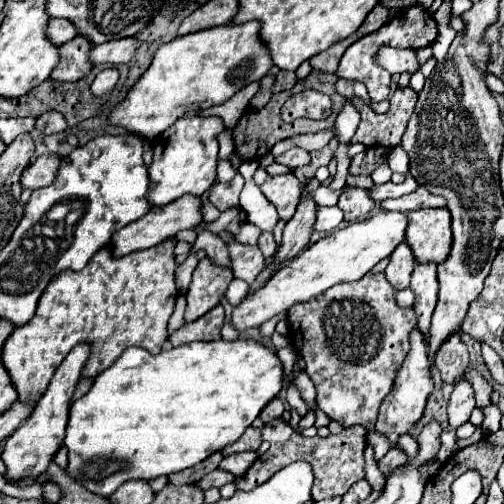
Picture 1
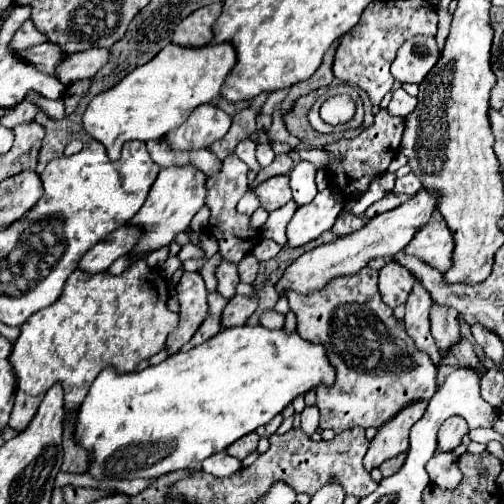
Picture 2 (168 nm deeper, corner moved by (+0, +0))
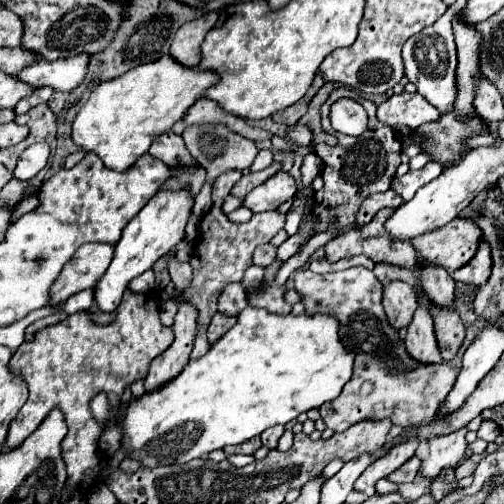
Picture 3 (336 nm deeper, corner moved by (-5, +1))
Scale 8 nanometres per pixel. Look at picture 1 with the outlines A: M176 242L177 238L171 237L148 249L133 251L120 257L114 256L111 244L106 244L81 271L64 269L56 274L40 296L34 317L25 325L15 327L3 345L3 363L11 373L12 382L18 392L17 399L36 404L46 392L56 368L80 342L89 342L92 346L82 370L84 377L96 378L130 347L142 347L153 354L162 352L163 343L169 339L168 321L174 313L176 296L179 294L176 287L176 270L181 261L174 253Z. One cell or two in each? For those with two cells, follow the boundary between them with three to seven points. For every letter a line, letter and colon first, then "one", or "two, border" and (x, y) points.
A: one

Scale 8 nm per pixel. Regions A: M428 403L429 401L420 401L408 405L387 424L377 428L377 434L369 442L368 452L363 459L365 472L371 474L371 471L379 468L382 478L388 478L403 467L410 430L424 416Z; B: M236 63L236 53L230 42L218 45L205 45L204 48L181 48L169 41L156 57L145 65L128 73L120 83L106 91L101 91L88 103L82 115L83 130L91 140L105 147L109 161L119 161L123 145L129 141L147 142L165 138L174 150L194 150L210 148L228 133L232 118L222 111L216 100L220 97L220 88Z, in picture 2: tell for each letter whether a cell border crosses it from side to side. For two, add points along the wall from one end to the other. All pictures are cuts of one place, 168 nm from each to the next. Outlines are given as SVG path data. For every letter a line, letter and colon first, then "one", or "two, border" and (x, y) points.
A: two, border (406, 452), (400, 452), (385, 460), (378, 467)
B: two, border (215, 101), (200, 104), (178, 126), (172, 128), (165, 137)

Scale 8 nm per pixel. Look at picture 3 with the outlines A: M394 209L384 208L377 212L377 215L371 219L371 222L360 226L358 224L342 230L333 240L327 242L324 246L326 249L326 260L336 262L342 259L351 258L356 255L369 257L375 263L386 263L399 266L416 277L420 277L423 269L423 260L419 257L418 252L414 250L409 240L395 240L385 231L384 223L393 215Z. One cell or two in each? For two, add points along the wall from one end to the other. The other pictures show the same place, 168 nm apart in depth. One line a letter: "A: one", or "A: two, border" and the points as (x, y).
A: one

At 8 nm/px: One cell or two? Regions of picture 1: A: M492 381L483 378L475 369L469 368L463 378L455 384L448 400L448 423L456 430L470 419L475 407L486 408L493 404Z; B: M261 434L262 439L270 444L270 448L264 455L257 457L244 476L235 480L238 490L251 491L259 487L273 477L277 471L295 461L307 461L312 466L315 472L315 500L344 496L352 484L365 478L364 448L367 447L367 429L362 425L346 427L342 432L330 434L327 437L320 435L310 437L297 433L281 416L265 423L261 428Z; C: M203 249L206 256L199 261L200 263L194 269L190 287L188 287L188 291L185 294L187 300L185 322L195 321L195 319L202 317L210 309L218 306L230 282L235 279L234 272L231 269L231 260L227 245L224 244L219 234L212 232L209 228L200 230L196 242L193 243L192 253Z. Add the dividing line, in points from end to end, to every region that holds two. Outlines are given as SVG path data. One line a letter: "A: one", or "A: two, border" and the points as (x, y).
A: two, border (463, 378), (470, 383), (477, 406)
B: one
C: two, border (206, 256), (218, 264), (230, 267)

